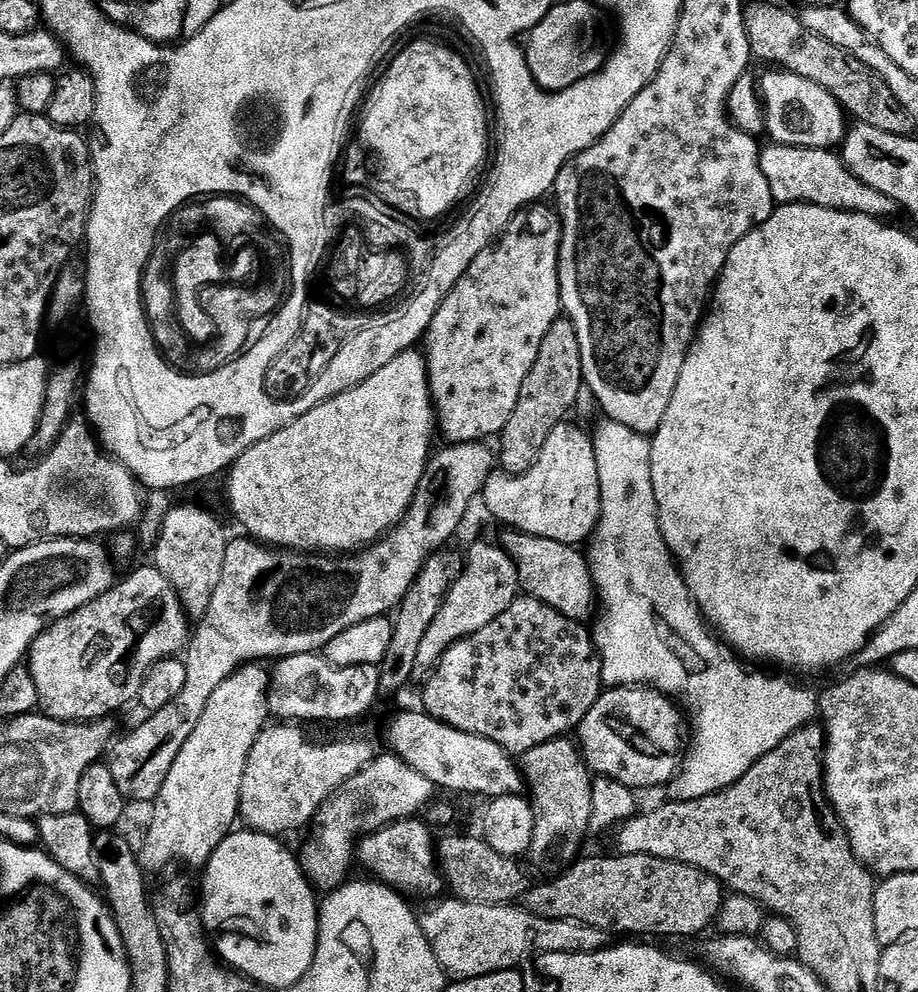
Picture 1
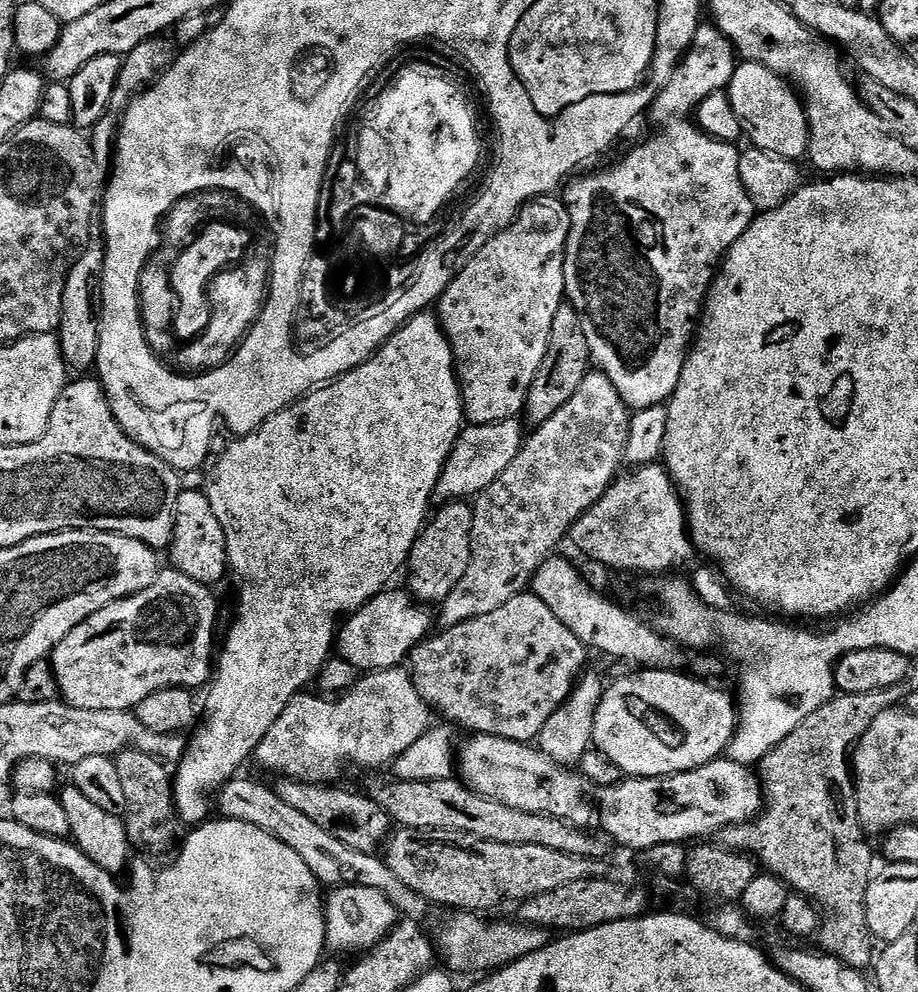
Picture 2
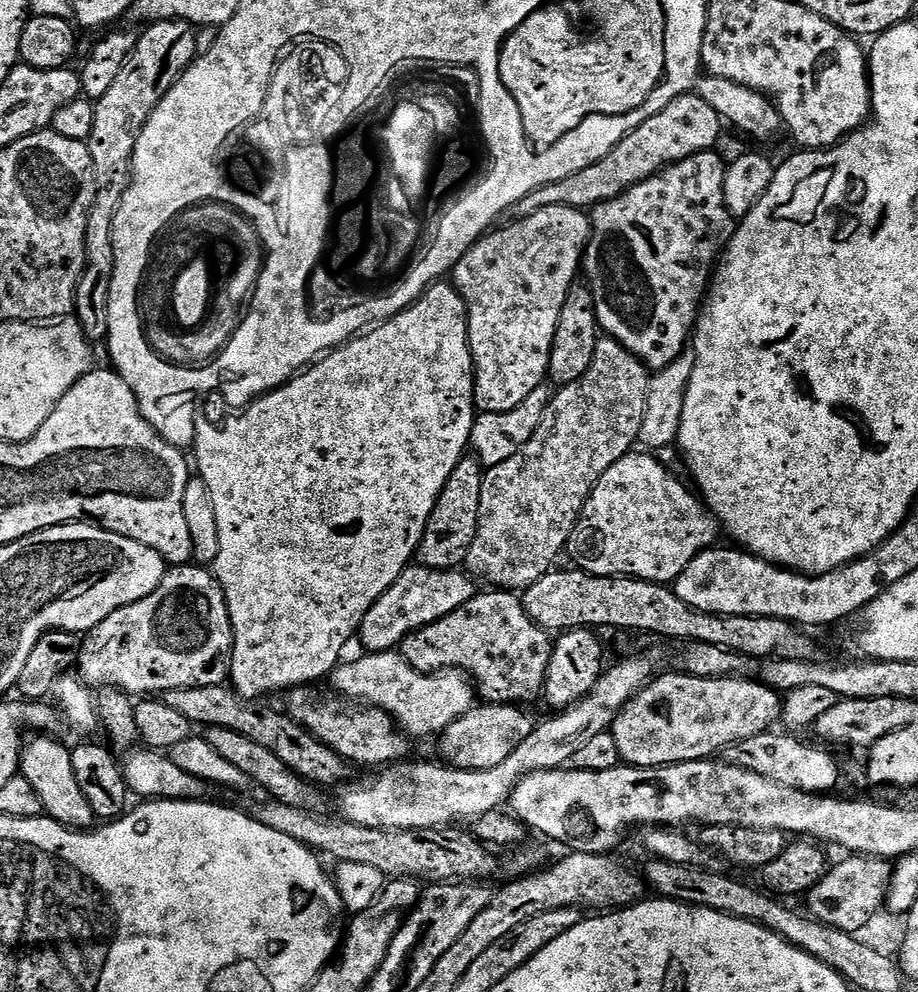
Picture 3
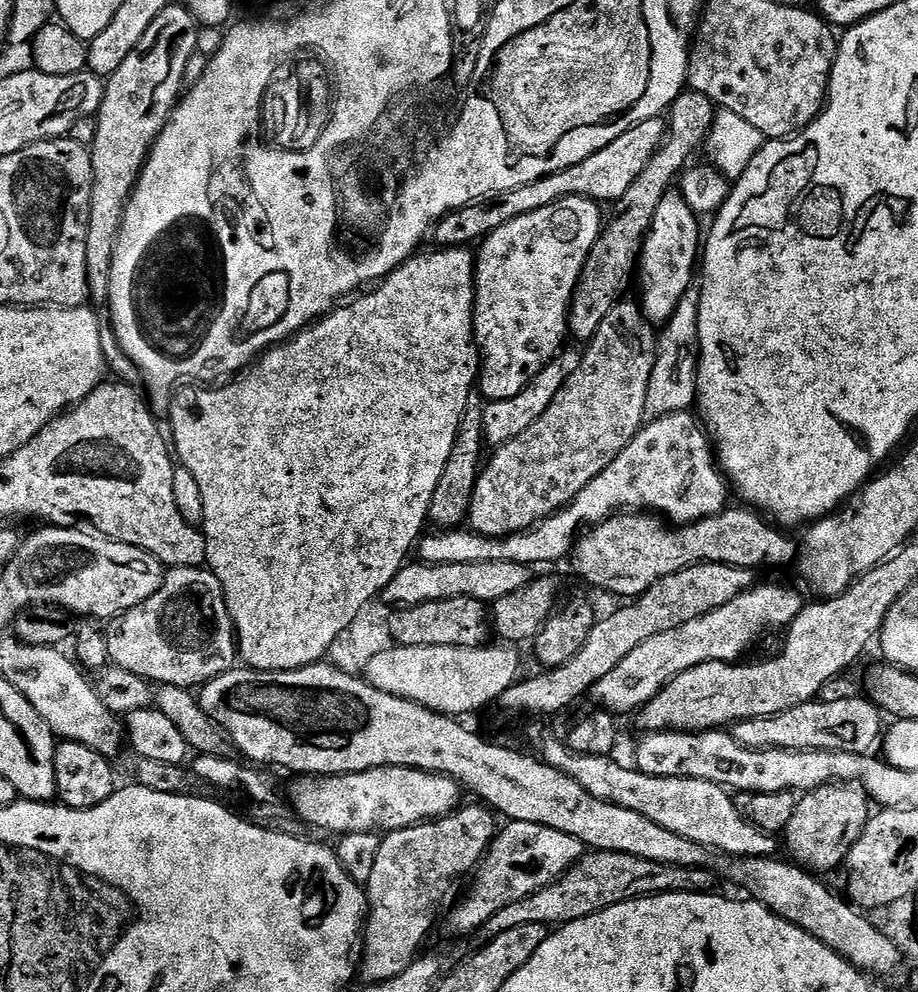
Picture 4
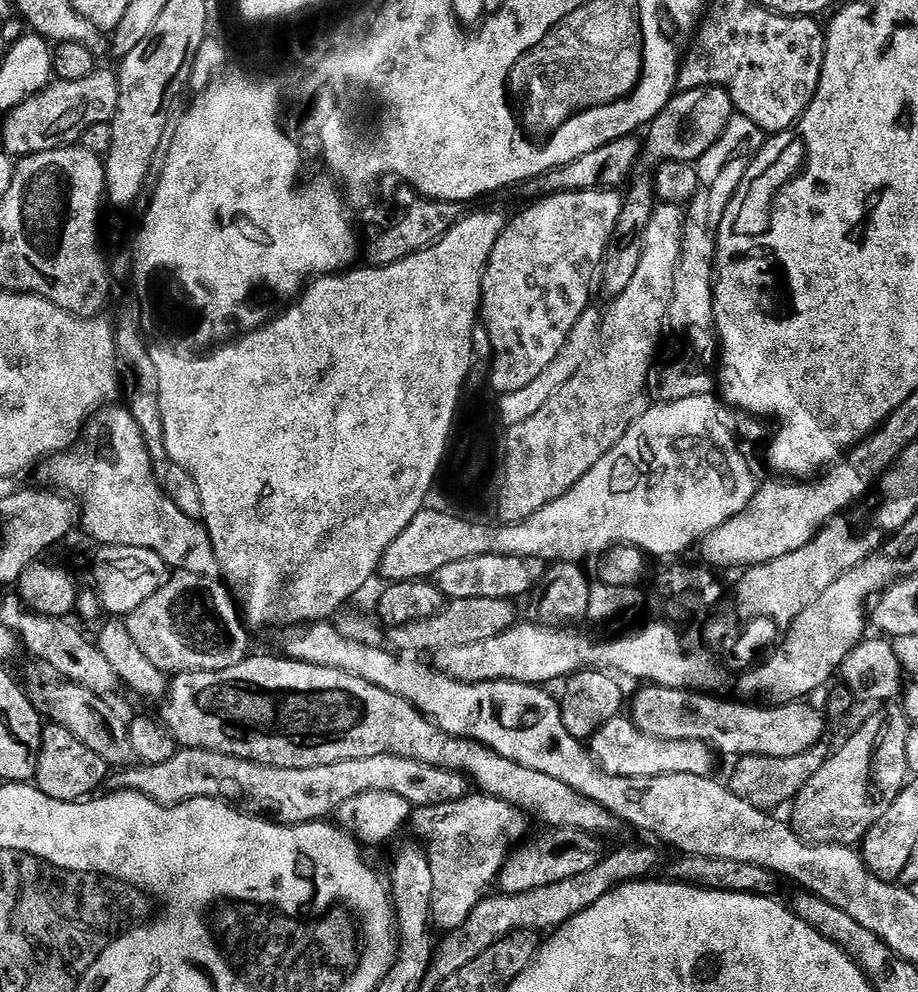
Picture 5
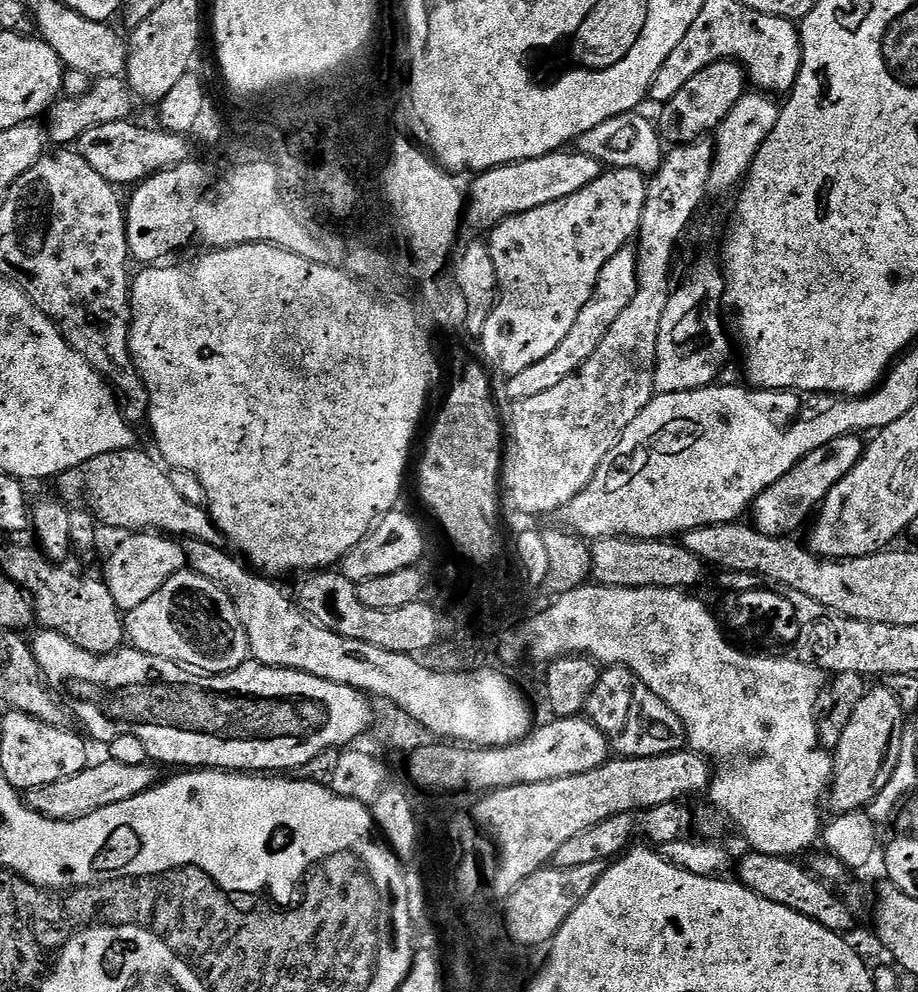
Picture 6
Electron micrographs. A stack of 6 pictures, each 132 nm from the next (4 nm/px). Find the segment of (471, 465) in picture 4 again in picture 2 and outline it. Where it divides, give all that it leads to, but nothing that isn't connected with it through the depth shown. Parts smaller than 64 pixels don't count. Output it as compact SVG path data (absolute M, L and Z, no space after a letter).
M448 502L440 506L437 512L435 509L423 530L420 531L420 536L414 542L408 555L406 565L408 585L406 588L413 600L424 606L439 606L444 603L446 598L450 598L450 590L454 590L454 586L458 586L458 582L462 582L462 574L466 574L466 566L470 566L470 530L473 526L471 503Z

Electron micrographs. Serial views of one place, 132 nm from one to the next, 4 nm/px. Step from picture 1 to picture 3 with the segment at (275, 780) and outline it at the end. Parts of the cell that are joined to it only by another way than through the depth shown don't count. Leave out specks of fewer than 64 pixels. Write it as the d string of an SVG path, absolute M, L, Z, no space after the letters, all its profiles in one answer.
M399 651L391 652L368 652L357 660L341 662L332 669L330 673L331 691L340 693L354 700L359 700L365 704L372 704L376 708L381 708L386 714L390 714L396 721L401 732L409 737L432 736L444 732L450 722L462 718L474 707L474 685L464 673L457 668L443 668L440 672L419 672L406 663Z

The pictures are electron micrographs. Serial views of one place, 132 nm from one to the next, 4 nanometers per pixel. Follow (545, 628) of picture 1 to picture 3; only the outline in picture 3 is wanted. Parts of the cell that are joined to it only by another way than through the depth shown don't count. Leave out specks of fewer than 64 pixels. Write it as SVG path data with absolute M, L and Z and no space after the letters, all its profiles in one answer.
M484 591L470 598L466 606L450 610L446 618L411 632L398 651L419 672L457 668L472 681L475 695L485 704L527 705L527 700L543 693L553 637L526 614L523 599L517 593Z

